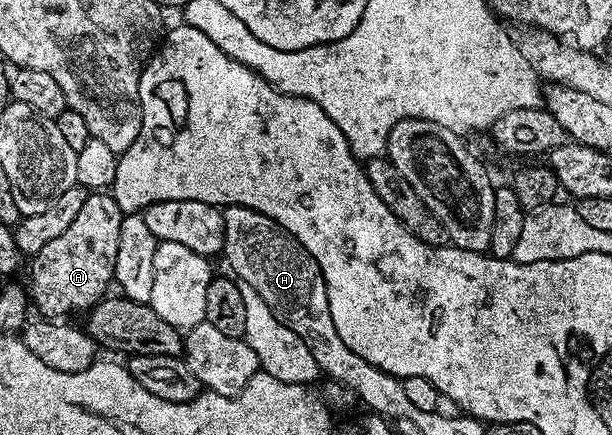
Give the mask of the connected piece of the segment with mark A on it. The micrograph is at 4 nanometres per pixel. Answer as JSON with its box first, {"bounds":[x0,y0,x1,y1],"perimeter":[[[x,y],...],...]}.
{"bounds":[28,193,123,321],"perimeter":[[[94,193],[80,205],[80,213],[48,245],[30,260],[28,295],[38,306],[37,314],[51,321],[74,317],[77,311],[89,312],[107,294],[114,283],[116,249],[120,249],[120,225],[123,211],[116,205],[113,194]]]}

